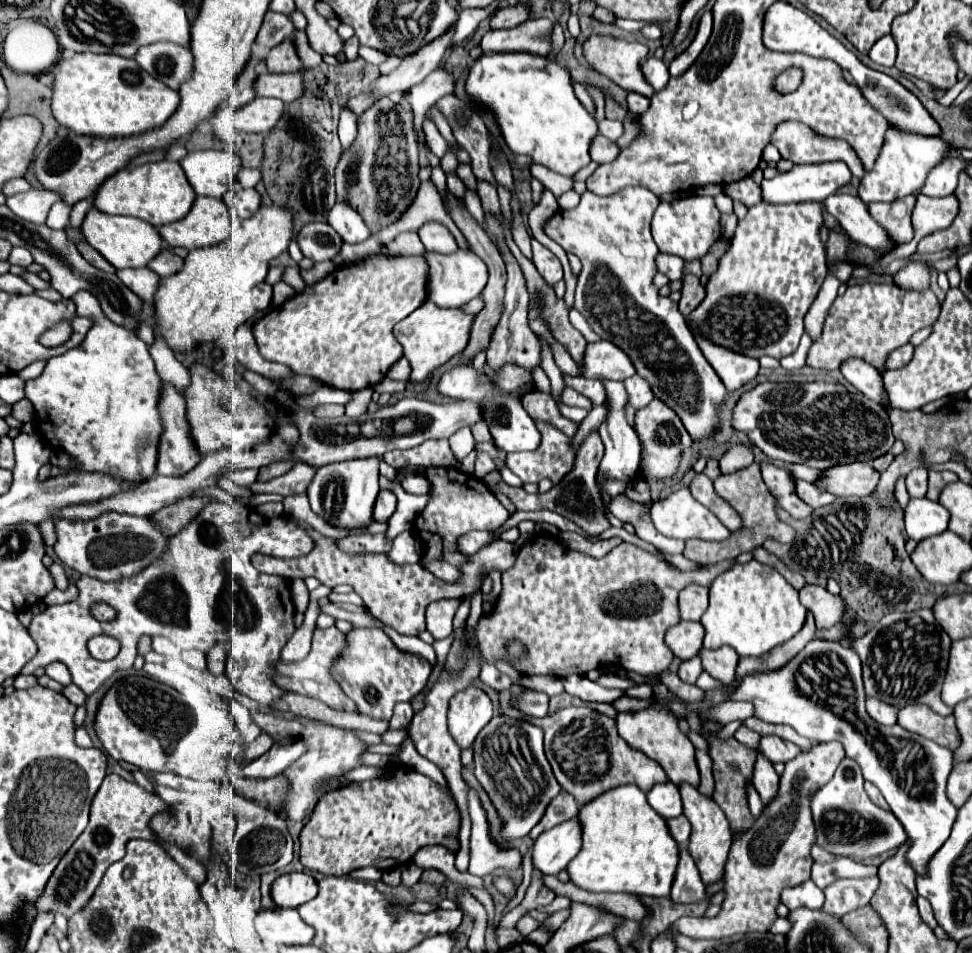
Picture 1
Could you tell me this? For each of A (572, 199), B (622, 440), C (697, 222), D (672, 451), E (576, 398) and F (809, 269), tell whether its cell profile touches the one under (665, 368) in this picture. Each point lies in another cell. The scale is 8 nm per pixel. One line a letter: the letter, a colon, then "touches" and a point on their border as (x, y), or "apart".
A: touches (574, 207)
B: apart
C: touches (651, 228)
D: touches (677, 416)
E: apart
F: touches (689, 327)

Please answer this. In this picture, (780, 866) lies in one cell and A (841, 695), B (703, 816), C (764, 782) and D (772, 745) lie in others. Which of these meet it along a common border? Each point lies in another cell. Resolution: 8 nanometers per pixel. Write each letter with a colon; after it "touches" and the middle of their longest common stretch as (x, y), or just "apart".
A: touches (832, 741)
B: touches (727, 856)
C: touches (776, 793)
D: touches (794, 757)

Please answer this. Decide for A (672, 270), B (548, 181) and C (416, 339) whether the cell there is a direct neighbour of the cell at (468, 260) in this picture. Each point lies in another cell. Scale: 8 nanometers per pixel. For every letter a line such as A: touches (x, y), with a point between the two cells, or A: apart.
A: apart
B: apart
C: touches (441, 306)

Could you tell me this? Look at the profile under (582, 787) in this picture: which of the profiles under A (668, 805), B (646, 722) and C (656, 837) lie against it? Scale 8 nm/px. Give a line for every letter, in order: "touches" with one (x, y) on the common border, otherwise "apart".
A: touches (655, 785)
B: touches (640, 751)
C: touches (615, 788)

